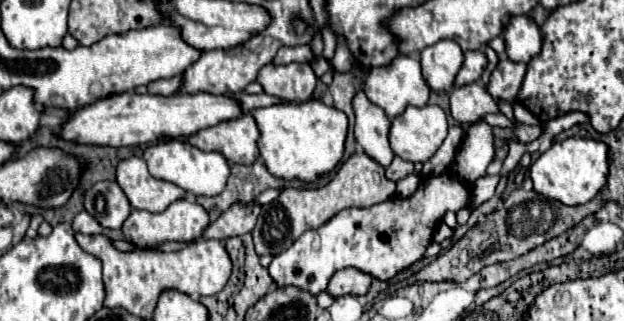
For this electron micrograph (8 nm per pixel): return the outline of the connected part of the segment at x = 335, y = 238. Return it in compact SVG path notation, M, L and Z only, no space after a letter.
M440 174L422 180L416 194L406 200L394 196L370 208L344 208L338 216L332 216L322 224L322 228L304 232L286 252L274 256L268 272L278 286L292 284L312 294L324 290L334 272L346 266L354 266L380 280L390 280L424 256L442 216L450 210L460 210L466 204L468 194L470 190L458 182L458 178Z

